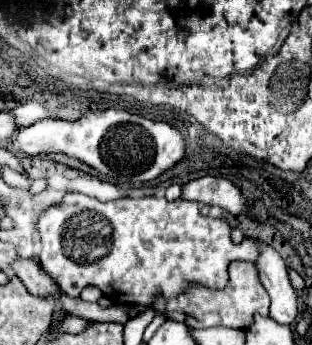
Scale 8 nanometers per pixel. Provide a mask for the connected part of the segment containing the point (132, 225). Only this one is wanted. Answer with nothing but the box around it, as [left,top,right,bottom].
[38,194,258,306]

